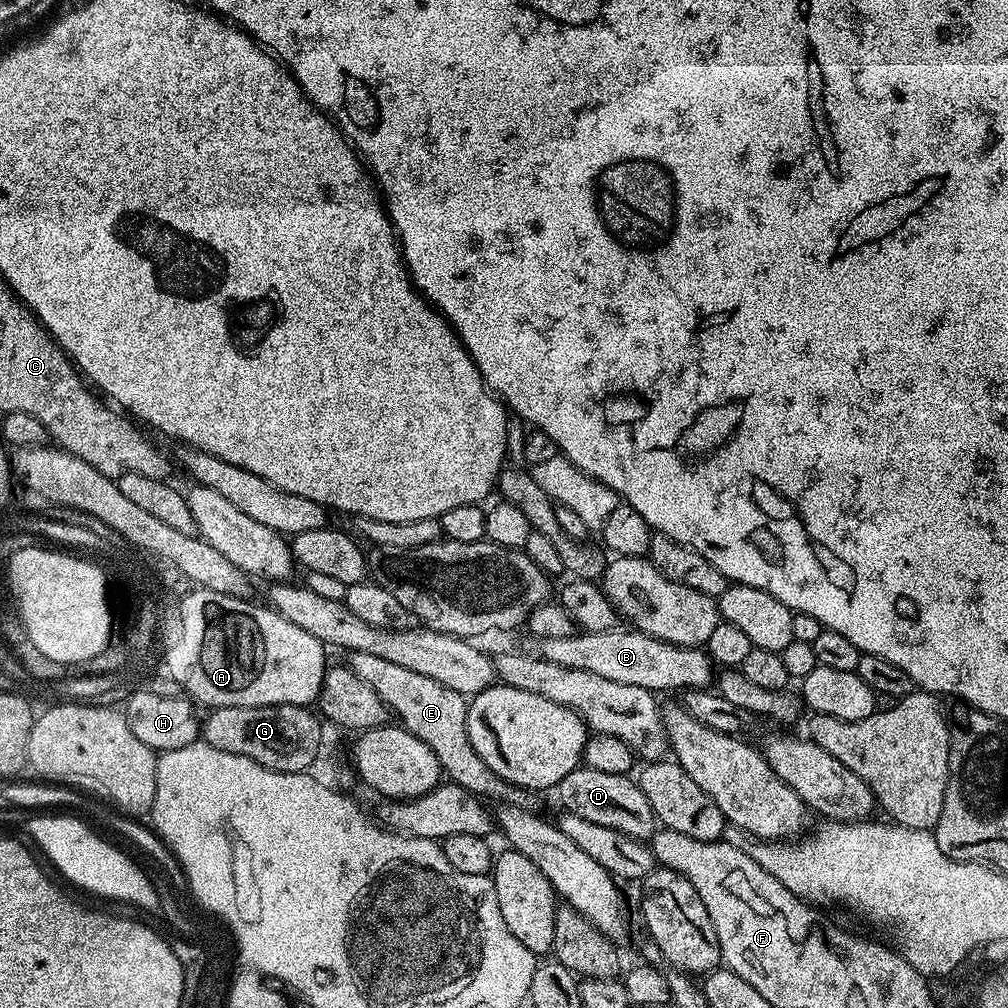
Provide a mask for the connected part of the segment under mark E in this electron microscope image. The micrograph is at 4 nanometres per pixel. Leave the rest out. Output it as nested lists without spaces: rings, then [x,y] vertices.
[[[353,652],[347,657],[346,664],[382,698],[389,713],[398,719],[399,727],[404,728],[418,742],[426,742],[430,750],[434,750],[434,758],[438,758],[440,771],[451,783],[470,790],[476,796],[487,801],[503,802],[522,806],[522,810],[533,810],[537,807],[535,791],[520,788],[516,784],[508,784],[501,776],[494,774],[482,758],[478,758],[478,750],[470,746],[468,733],[468,700],[458,690],[450,690],[450,686],[442,686],[442,682],[434,682],[434,678],[426,678],[426,674],[417,674],[414,670],[406,670],[406,666],[398,666],[398,662],[386,662],[386,658],[377,658],[374,654]]]

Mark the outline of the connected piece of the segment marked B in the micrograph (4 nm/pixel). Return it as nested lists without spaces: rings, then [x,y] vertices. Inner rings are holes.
[[[619,627],[610,629],[609,632],[577,631],[570,638],[546,638],[539,641],[538,655],[546,662],[557,663],[558,666],[566,666],[574,670],[590,670],[590,674],[599,674],[601,678],[610,678],[610,682],[626,682],[626,686],[642,686],[647,692],[661,694],[671,688],[679,690],[704,690],[713,683],[713,661],[703,647],[687,648],[670,642],[662,642],[658,638],[648,636],[645,632],[627,630],[620,632]]]

